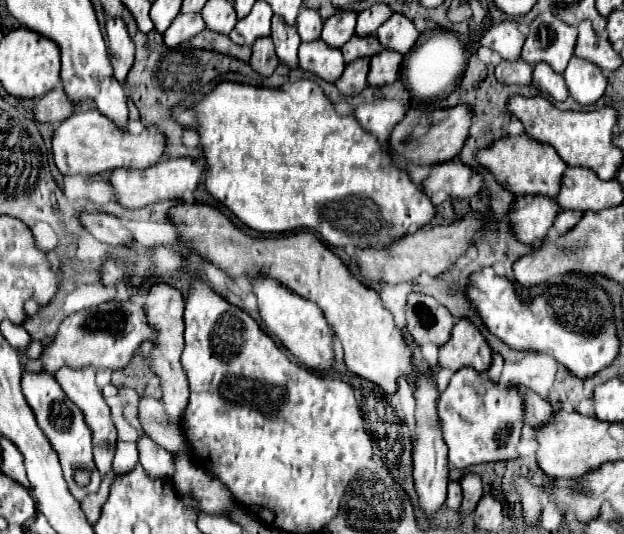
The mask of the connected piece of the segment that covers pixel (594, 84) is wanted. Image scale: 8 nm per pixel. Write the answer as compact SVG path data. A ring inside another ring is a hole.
M574 56L568 68L564 70L564 78L570 96L576 98L580 104L596 102L604 94L608 82L608 78L598 66L592 66L592 62L584 62L584 58L574 58Z

